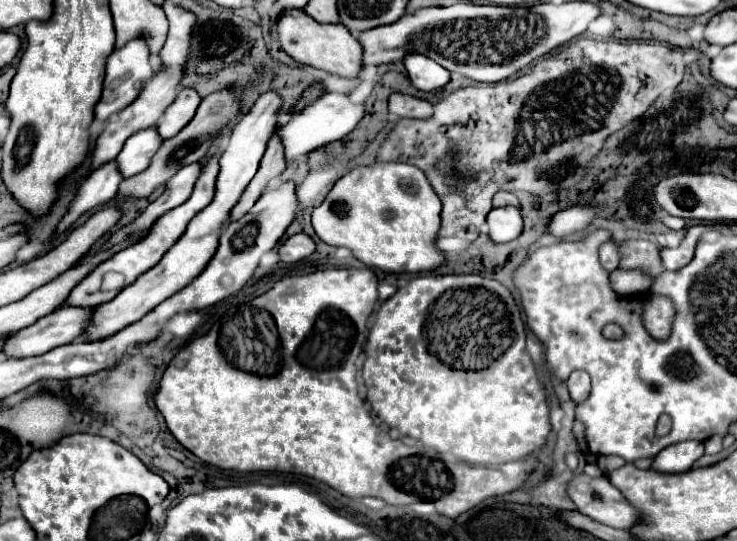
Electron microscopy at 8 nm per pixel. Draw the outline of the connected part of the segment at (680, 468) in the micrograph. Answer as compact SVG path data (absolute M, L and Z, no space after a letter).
M695 440L677 442L673 446L663 448L655 456L651 468L657 472L685 472L701 456L703 456L703 444L701 442L695 442Z

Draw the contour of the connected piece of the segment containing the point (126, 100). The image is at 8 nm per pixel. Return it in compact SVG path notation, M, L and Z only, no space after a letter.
M143 38L131 40L127 46L119 48L119 50L113 50L111 56L107 58L107 74L105 74L101 100L95 106L95 118L107 120L111 114L129 106L137 98L137 94L141 90L141 84L145 84L149 78L153 78L153 70L151 70L151 64L149 64L147 42Z

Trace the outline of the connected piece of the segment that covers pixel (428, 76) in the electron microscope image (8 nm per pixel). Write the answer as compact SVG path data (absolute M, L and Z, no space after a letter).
M413 54L403 60L411 84L421 92L435 92L449 82L449 72L427 56Z

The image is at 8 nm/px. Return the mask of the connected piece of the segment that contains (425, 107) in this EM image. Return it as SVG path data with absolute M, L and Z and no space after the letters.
M391 94L389 98L389 112L397 118L411 118L411 120L429 120L433 116L433 106L425 100L403 96L403 94Z

